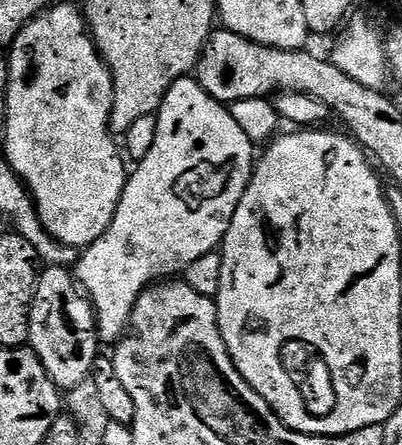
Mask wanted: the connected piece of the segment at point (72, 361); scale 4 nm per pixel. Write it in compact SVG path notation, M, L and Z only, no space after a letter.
M48 267L39 274L36 282L36 294L32 300L32 310L30 311L28 345L32 352L38 355L42 367L48 372L57 389L67 391L78 387L78 383L91 378L92 368L95 367L96 359L102 353L102 349L100 349L102 342L96 328L96 311L92 307L92 302L88 300L88 294L80 288L72 269Z

